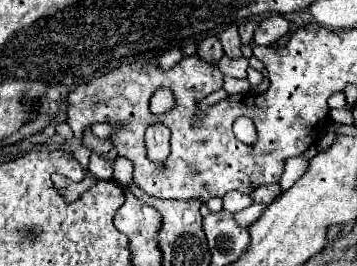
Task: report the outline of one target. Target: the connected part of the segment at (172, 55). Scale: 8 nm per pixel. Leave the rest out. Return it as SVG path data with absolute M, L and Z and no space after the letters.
M171 48L171 50L167 50L161 58L159 58L159 62L161 62L161 66L165 66L165 68L169 68L169 66L175 66L179 60L183 58L183 52L181 52L181 48Z

